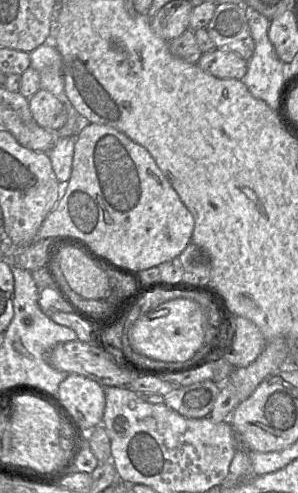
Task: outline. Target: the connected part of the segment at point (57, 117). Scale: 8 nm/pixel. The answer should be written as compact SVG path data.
M39 89L28 103L33 120L44 129L57 132L67 121L63 104L47 90Z

